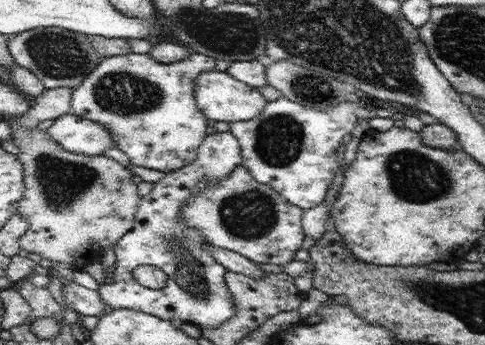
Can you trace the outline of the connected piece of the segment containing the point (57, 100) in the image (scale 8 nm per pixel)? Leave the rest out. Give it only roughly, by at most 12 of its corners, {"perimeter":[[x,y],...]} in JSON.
{"perimeter":[[71,87],[47,89],[19,123],[35,129],[73,111]]}

